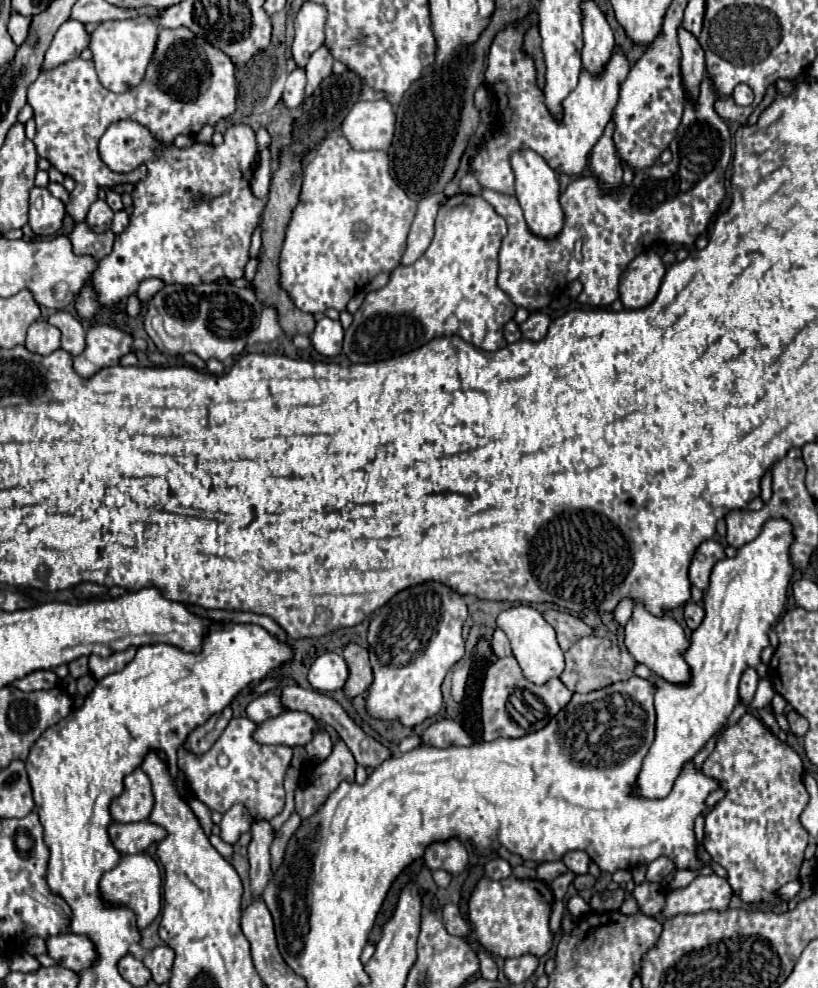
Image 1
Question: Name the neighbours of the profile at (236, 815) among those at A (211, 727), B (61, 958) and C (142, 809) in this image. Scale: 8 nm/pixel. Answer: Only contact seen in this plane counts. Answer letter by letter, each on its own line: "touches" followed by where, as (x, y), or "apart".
A: apart
B: apart
C: apart

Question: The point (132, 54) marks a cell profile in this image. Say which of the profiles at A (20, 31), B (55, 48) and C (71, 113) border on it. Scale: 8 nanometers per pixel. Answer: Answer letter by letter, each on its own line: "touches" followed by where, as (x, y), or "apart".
A: apart
B: touches (89, 40)
C: touches (132, 85)

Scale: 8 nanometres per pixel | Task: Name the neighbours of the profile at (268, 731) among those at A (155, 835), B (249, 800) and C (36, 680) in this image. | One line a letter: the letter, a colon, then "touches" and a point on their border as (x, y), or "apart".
A: apart
B: touches (266, 743)
C: apart

